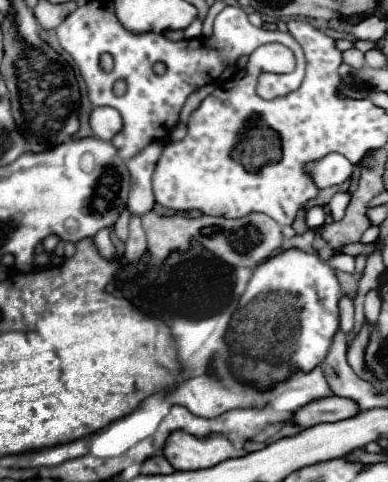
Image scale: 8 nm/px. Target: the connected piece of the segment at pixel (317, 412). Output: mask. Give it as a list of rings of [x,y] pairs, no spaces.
[[[328,396],[298,408],[294,412],[294,424],[298,424],[300,428],[312,428],[322,422],[338,422],[344,418],[352,418],[356,416],[356,412],[358,408],[356,404],[352,404],[352,400],[340,396]]]

